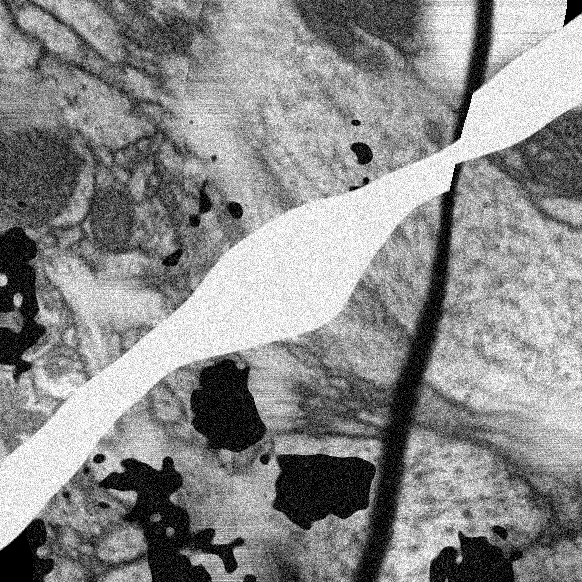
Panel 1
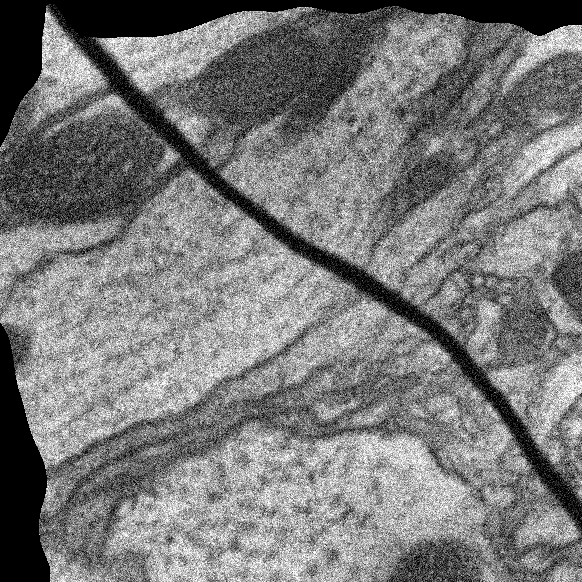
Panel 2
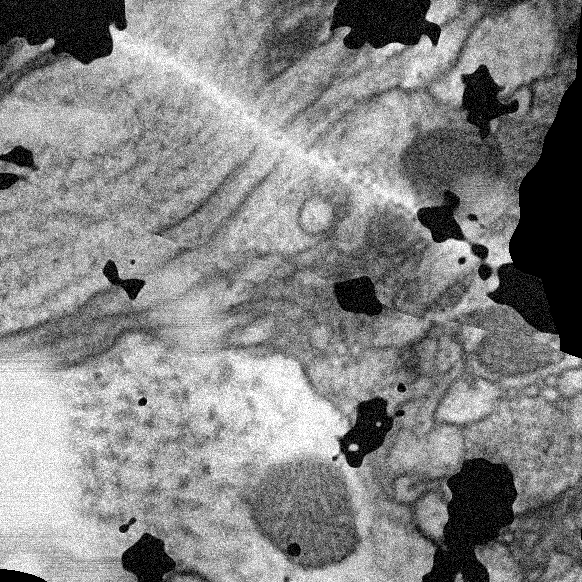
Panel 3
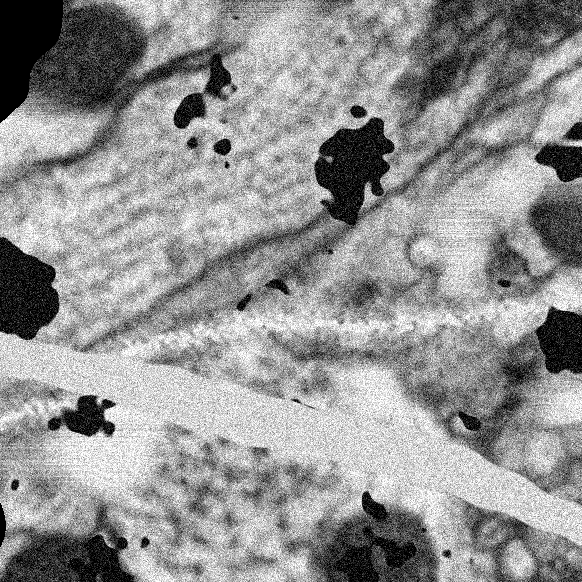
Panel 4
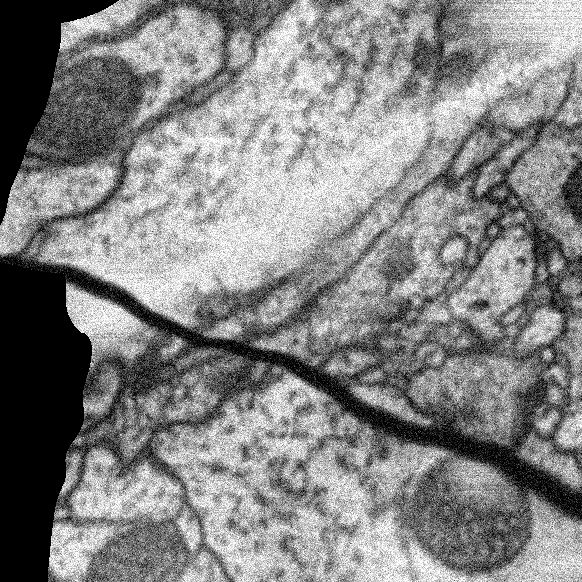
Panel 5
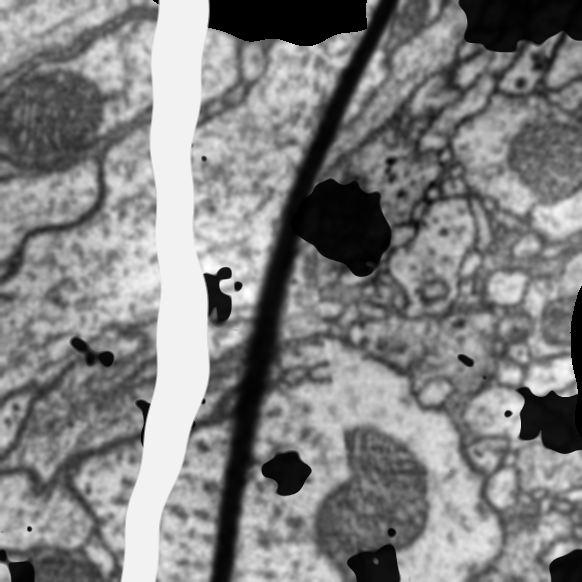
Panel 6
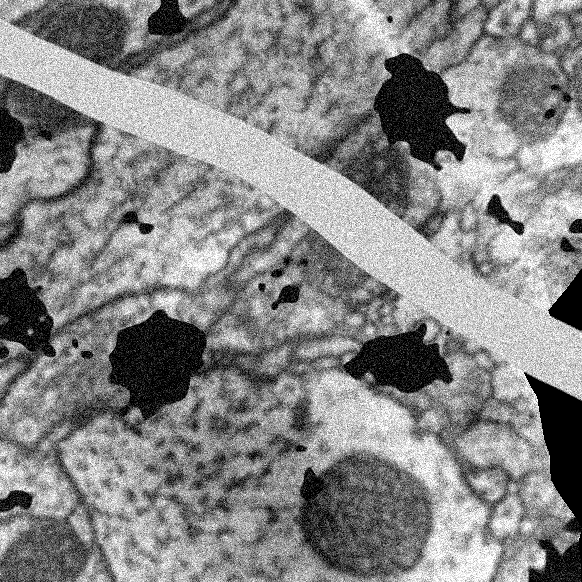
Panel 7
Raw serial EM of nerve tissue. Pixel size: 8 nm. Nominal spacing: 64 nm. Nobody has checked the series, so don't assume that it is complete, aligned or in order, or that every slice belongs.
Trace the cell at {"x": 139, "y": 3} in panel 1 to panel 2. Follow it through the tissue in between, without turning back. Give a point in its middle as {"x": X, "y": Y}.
{"x": 490, "y": 126}

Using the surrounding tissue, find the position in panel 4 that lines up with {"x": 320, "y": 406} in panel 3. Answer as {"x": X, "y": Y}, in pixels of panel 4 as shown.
{"x": 416, "y": 413}

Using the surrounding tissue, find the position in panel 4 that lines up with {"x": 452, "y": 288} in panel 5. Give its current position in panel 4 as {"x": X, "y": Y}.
{"x": 422, "y": 285}

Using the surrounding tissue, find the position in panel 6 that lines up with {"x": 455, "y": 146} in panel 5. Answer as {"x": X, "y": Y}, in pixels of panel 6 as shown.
{"x": 393, "y": 113}

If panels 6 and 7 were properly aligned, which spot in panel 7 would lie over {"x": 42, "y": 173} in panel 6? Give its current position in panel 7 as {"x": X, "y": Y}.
{"x": 29, "y": 145}

